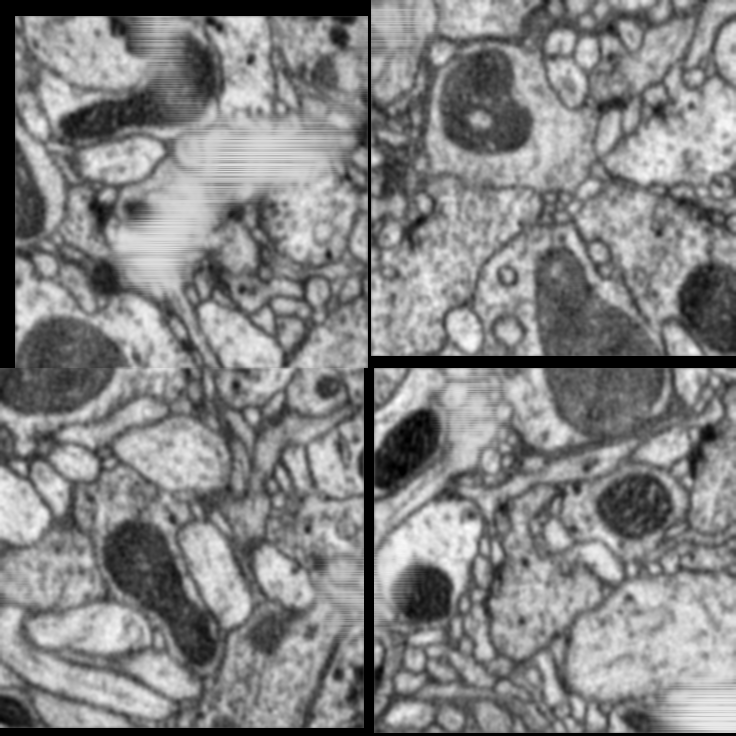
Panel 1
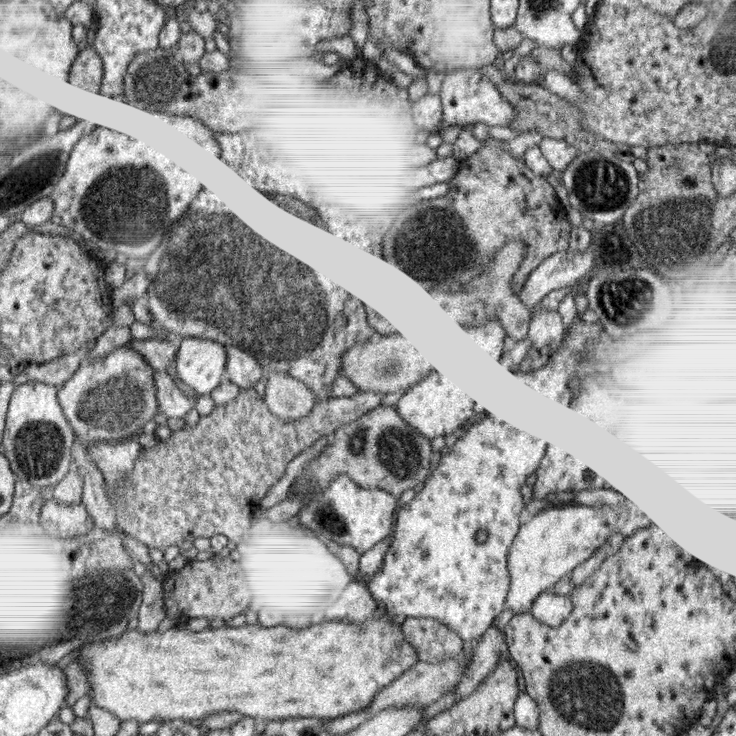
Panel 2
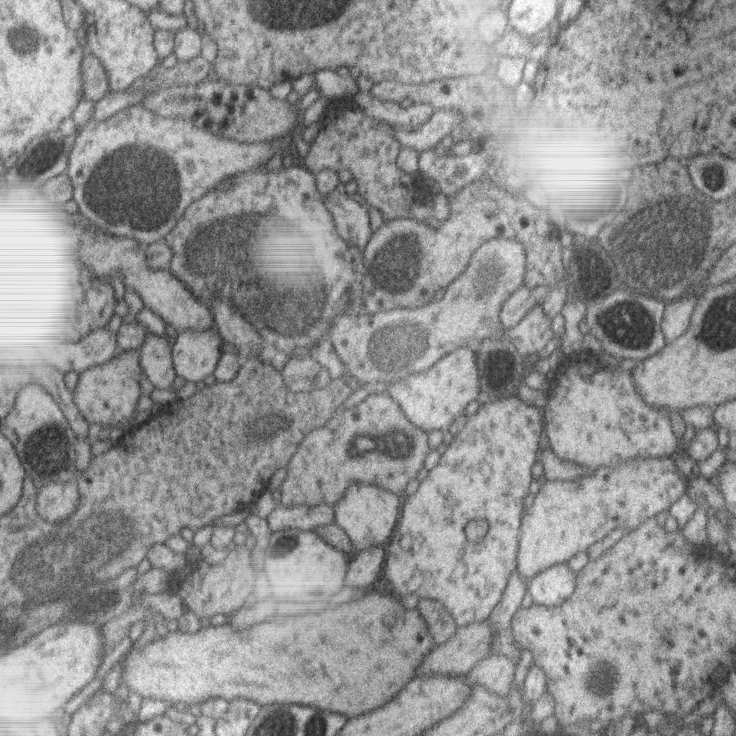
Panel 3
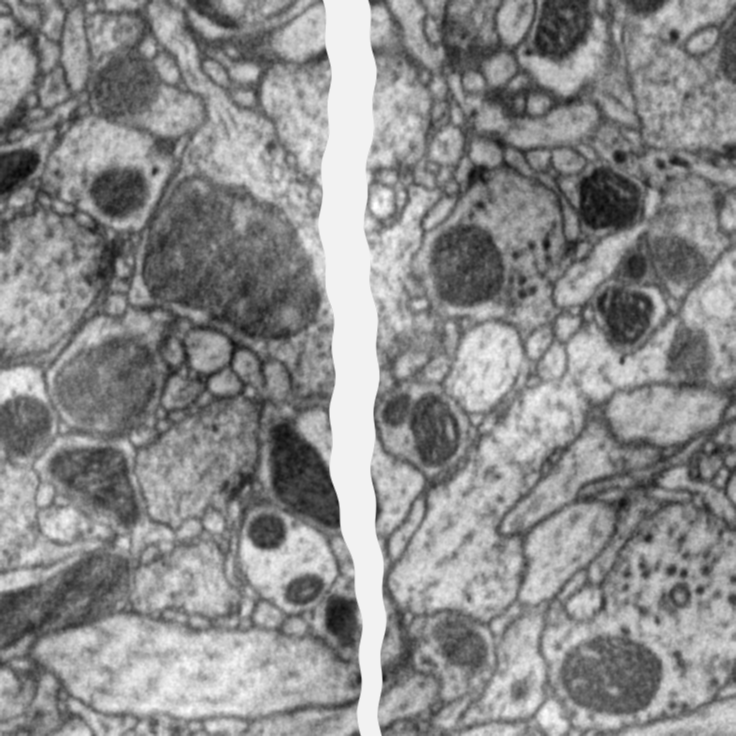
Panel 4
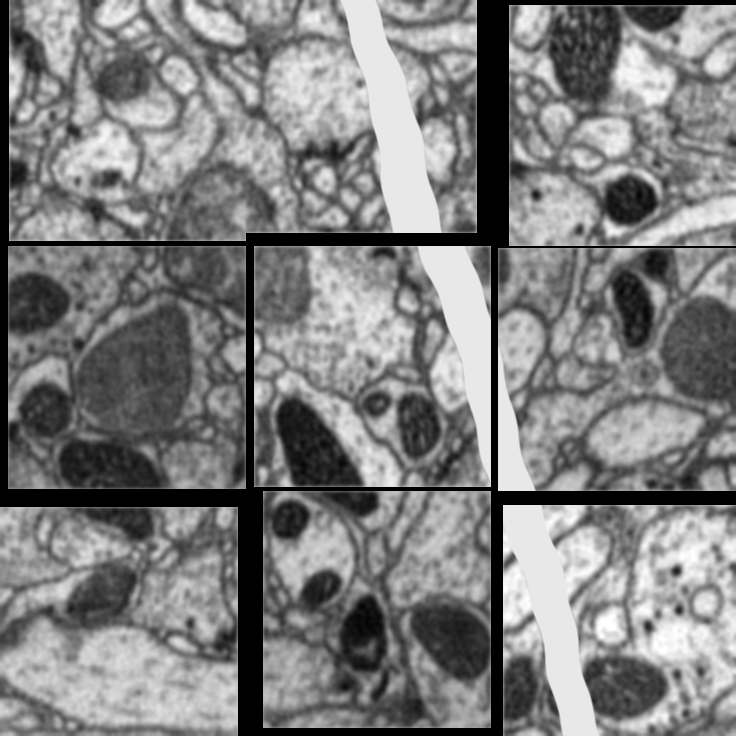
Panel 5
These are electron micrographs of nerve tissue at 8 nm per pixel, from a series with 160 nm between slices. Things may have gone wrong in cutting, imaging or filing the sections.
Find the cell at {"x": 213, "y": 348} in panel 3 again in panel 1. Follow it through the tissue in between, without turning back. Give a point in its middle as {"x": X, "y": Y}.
{"x": 463, "y": 331}

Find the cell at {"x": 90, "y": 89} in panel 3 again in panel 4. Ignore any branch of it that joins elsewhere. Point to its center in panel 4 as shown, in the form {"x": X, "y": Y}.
{"x": 54, "y": 90}

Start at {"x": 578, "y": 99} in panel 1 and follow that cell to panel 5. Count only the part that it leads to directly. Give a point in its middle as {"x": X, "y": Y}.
{"x": 177, "y": 72}

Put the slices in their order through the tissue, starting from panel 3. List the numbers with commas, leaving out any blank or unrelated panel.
3, 2, 4, 5, 1

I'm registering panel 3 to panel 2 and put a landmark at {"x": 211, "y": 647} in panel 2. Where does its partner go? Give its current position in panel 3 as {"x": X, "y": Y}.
{"x": 214, "y": 642}

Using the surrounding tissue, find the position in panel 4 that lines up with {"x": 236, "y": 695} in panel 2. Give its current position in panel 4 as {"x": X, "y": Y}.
{"x": 223, "y": 693}

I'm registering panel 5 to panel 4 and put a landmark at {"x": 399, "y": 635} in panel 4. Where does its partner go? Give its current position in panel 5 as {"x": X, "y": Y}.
{"x": 390, "y": 631}

